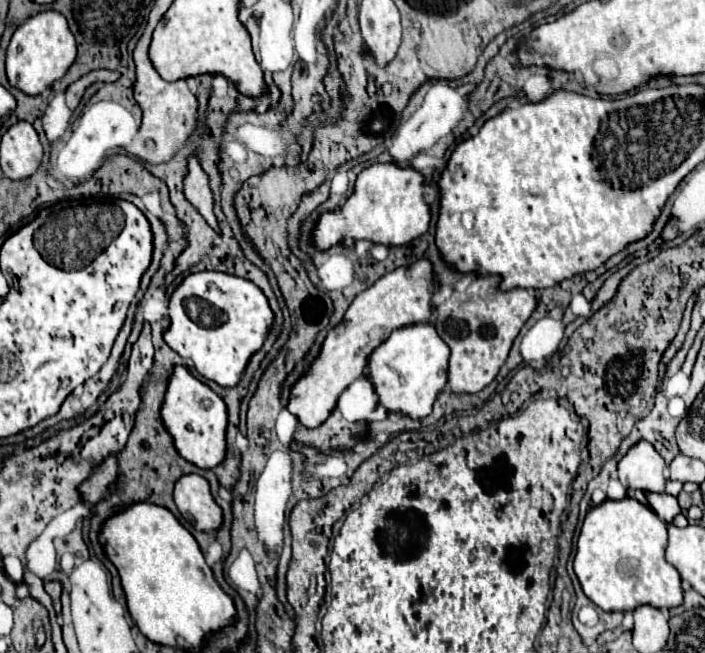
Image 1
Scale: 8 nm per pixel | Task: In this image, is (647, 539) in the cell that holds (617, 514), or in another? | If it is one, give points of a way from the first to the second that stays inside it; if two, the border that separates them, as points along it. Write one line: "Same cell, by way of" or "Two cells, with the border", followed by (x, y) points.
Same cell, by way of (630, 530)

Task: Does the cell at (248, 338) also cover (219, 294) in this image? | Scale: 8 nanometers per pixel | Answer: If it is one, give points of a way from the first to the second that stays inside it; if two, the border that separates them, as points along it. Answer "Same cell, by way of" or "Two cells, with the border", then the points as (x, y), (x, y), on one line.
Same cell, by way of (232, 312)

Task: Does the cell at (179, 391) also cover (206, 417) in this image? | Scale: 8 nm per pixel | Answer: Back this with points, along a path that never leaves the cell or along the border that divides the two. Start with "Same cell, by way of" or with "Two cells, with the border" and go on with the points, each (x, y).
Same cell, by way of (193, 406)

